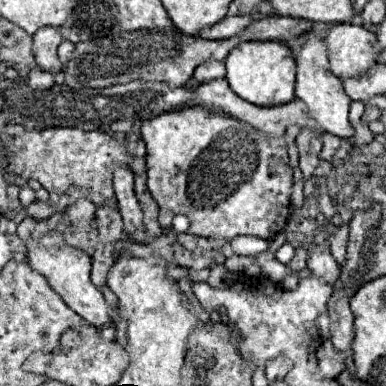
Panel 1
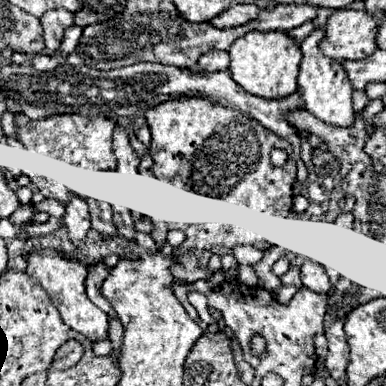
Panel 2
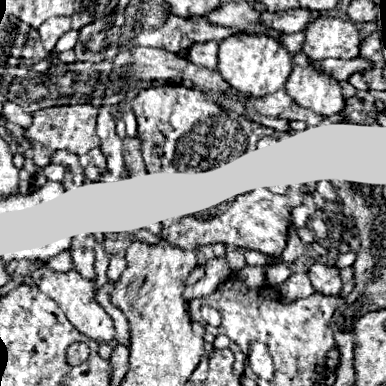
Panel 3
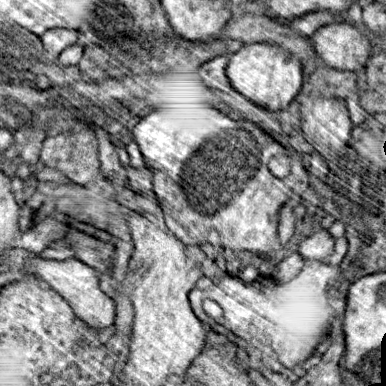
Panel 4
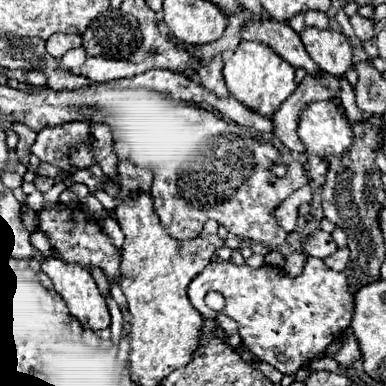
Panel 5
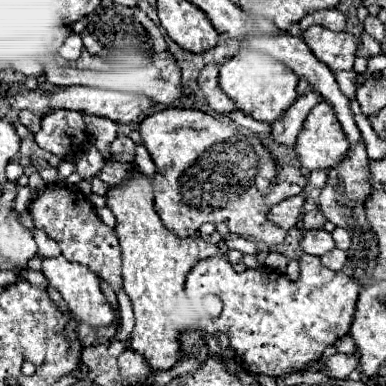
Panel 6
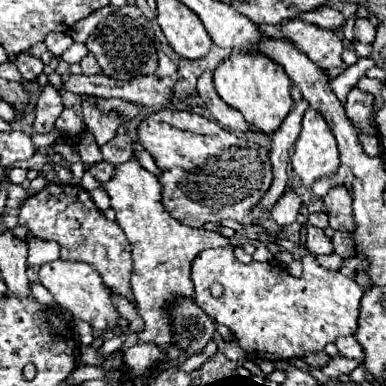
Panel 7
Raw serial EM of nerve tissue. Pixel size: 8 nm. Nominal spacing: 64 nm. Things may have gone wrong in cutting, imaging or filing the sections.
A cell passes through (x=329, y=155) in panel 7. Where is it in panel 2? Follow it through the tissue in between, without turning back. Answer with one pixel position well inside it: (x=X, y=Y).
(x=326, y=91)

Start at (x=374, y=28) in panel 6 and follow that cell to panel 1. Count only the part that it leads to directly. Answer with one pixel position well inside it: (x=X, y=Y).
(x=374, y=12)

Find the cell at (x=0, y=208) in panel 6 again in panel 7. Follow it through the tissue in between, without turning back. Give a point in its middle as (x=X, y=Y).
(x=9, y=253)

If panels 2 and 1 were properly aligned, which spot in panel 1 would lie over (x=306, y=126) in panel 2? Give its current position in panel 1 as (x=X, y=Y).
(x=303, y=134)

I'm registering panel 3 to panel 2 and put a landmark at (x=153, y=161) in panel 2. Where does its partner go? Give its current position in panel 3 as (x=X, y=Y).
(x=140, y=148)

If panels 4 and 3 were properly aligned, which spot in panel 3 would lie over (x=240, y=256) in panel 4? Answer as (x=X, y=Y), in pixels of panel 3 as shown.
(x=245, y=254)

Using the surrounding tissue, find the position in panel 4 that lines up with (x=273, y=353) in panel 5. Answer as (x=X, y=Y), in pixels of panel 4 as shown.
(x=267, y=364)

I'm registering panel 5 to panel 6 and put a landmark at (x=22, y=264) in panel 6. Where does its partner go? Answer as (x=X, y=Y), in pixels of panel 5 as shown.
(x=24, y=268)

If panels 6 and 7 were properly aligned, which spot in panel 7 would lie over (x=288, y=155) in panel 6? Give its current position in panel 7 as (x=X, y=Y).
(x=290, y=159)

